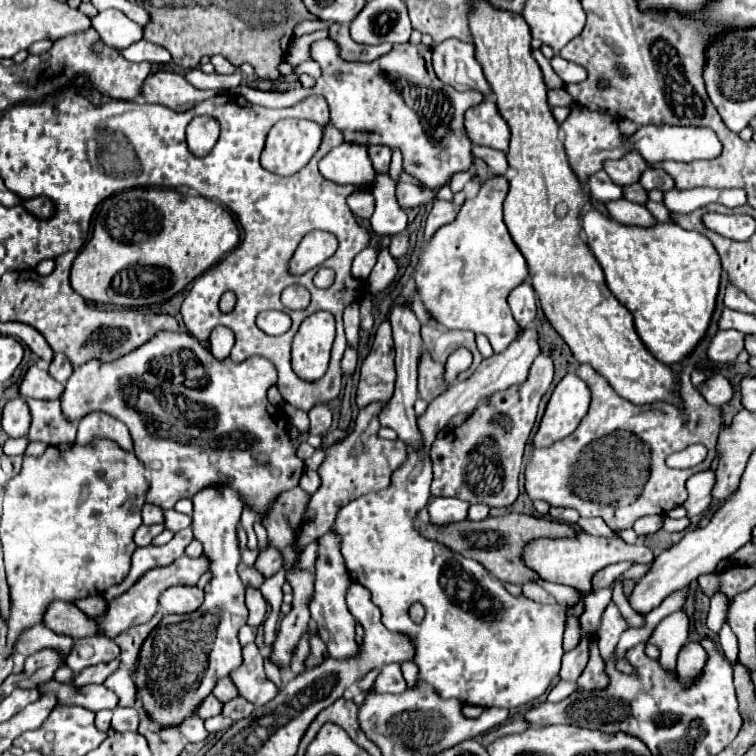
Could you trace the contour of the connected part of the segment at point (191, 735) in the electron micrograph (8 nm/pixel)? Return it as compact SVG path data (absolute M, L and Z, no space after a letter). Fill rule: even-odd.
M197 716L187 718L187 720L179 726L179 730L181 730L181 734L183 734L183 738L185 738L187 742L201 742L201 740L205 740L205 738L209 736L209 732L207 732L205 726L203 726L203 720L197 718Z

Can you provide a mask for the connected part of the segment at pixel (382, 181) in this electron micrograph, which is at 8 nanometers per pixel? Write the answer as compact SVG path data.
M377 174L377 182L373 184L375 212L371 216L372 231L377 236L399 234L407 226L407 214L395 200L395 186L397 182L389 174Z

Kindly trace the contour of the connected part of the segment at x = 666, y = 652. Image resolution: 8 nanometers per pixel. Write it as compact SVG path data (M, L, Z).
M677 610L673 614L669 614L667 618L663 618L657 624L657 628L653 630L648 643L655 644L661 650L659 664L663 666L665 672L675 674L677 654L679 654L681 646L687 642L687 634L689 634L689 618L681 610Z

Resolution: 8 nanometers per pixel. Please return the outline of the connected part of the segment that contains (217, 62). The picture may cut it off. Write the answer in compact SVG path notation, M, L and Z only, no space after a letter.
M213 56L211 64L215 66L215 72L219 72L219 74L233 74L235 72L235 66L231 62L227 62L225 58L221 58L221 56Z

